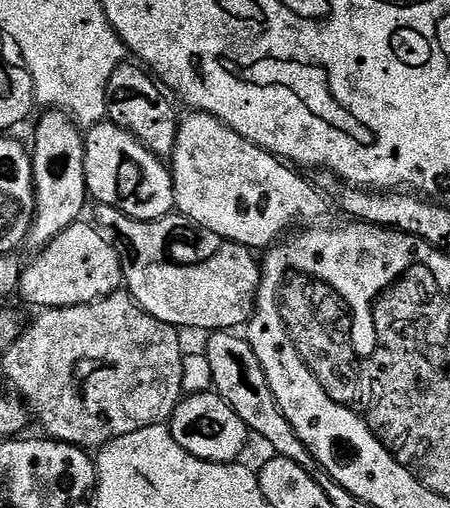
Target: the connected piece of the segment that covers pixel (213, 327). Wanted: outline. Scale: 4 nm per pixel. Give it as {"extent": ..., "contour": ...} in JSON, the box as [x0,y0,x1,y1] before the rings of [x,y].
{"extent":[92,205,261,332],"contour":[[[98,205],[96,209],[92,221],[117,248],[124,289],[148,314],[155,316],[155,320],[163,320],[163,324],[171,324],[182,331],[233,332],[244,327],[252,318],[257,303],[257,279],[261,276],[261,267],[249,247],[235,244],[223,236],[215,236],[215,232],[207,232],[190,218],[176,212],[165,218],[140,222],[110,206]]]}

